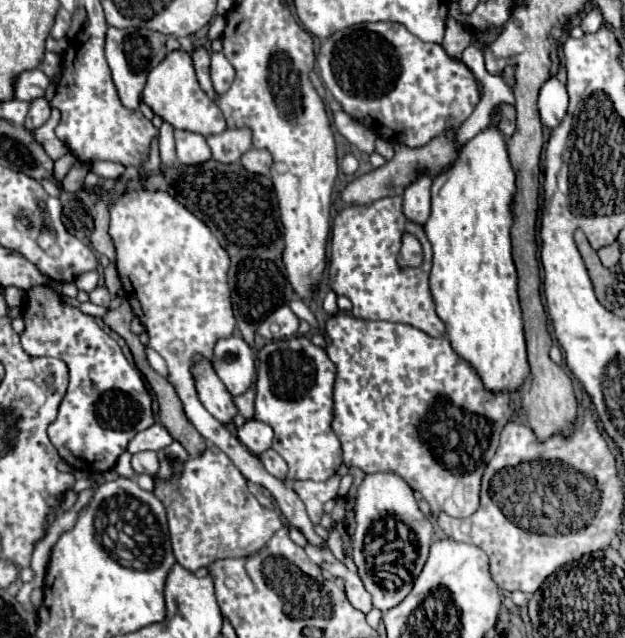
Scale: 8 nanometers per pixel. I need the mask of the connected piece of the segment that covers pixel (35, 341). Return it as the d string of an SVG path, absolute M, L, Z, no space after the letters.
M32 287L28 291L28 301L22 307L22 317L26 331L20 335L22 347L28 355L50 355L62 359L70 369L70 387L60 405L58 419L48 427L48 437L58 449L60 457L74 469L86 473L104 473L114 467L120 453L126 451L128 441L140 431L154 423L152 417L152 397L144 385L140 371L124 357L120 345L102 329L98 323L84 315L76 307L68 307L60 301L60 295L52 293L48 287Z

